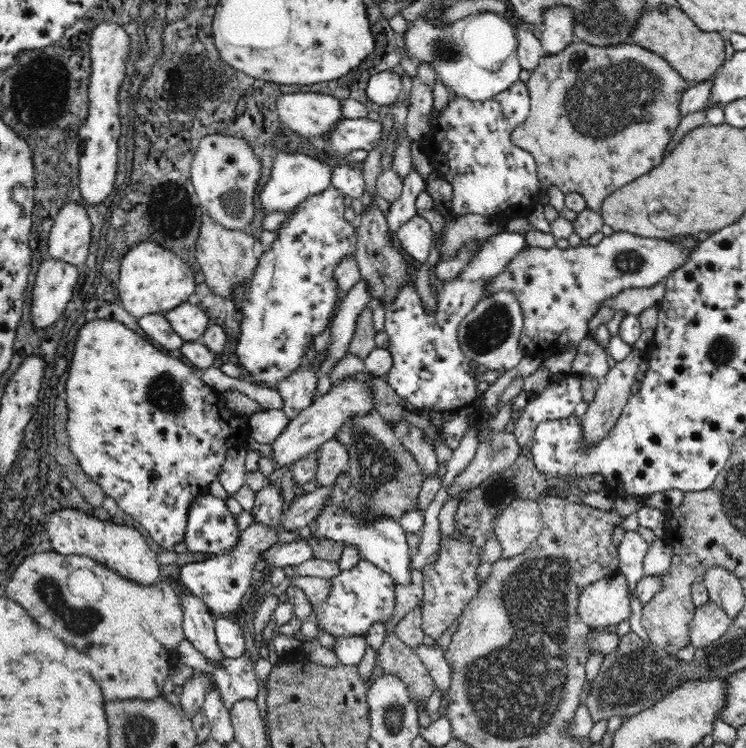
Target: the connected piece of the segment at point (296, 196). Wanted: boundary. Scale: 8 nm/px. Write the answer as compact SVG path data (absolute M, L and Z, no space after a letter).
M278 152L276 158L274 158L274 166L272 166L272 172L266 180L266 184L260 188L260 194L258 194L258 202L260 202L260 208L264 214L270 214L270 212L286 212L286 210L296 210L298 204L302 204L304 200L320 194L320 192L326 192L328 188L332 188L332 170L326 162L320 162L320 160L314 160L306 154L284 154L284 152Z

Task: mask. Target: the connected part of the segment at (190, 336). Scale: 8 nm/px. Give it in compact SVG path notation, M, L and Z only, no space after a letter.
M188 302L176 306L174 310L170 310L164 316L172 324L172 330L180 338L184 338L184 342L196 342L198 336L204 336L208 326L212 326L208 316L204 314L204 310L188 304Z

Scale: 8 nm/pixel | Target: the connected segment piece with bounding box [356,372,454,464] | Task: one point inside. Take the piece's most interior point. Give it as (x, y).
(392, 408)

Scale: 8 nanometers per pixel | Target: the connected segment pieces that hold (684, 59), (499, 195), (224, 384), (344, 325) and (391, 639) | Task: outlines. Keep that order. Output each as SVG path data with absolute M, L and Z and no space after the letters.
M646 8L646 10L642 12L642 16L640 16L640 20L638 20L638 26L636 26L634 32L632 32L632 40L636 42L636 46L642 46L642 48L646 48L648 52L652 52L652 54L656 54L656 56L662 56L666 62L670 62L672 68L674 68L686 82L690 82L690 84L702 84L702 82L714 78L716 72L720 70L720 66L724 64L724 48L726 48L726 46L724 46L722 36L720 36L718 32L704 32L704 30L700 30L700 28L688 18L688 14L686 14L684 10L680 10L680 8L668 8L666 12L658 10L658 8L656 8L656 10Z
M516 80L508 90L496 94L492 100L472 102L450 94L448 106L438 112L432 110L432 132L426 138L420 138L420 150L436 164L436 172L452 184L452 216L480 214L490 220L510 220L510 218L528 218L534 206L538 204L542 184L538 180L538 170L532 154L512 144L512 132L526 122L530 116L530 94L528 86Z
M212 366L208 370L204 370L204 374L200 376L200 380L216 390L218 394L224 394L224 392L240 392L252 400L256 400L264 410L282 410L282 398L278 394L278 390L266 390L266 388L258 388L254 386L254 382L250 380L240 380L240 378L230 378L226 374L222 374L220 366Z
M360 280L356 282L350 292L346 294L334 322L332 322L332 334L330 334L330 350L328 350L328 356L326 360L322 362L320 370L318 370L318 388L316 388L316 394L314 394L314 400L318 396L324 396L332 390L332 372L334 372L334 366L346 356L350 354L348 346L350 346L350 340L354 338L354 330L356 330L356 324L358 324L358 318L360 314L374 302L374 298L370 296L370 288L368 288L368 282L366 280Z
M394 632L384 638L382 648L378 650L378 662L386 674L394 674L406 684L408 696L416 704L420 726L430 728L434 722L430 720L430 714L422 708L422 702L428 702L428 698L436 690L436 682L416 650L406 646Z

